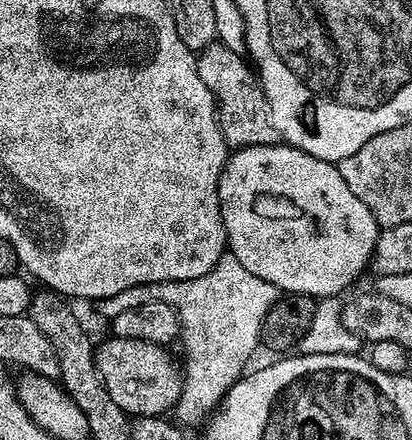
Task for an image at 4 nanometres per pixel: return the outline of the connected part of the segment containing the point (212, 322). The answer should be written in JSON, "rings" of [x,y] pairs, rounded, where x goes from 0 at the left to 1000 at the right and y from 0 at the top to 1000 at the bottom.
{"rings":[[[544,582],[527,591],[527,600],[517,600],[517,609],[507,609],[507,618],[498,618],[498,627],[478,627],[468,636],[374,641],[313,655],[303,670],[303,686],[311,695],[398,686],[425,702],[434,720],[434,768],[439,780],[444,777],[444,805],[454,811],[434,923],[444,927],[473,923],[512,936],[551,898],[553,882],[568,868],[578,868],[602,839],[600,820],[607,818],[619,786],[631,784],[629,757],[633,736],[643,727],[643,709],[653,709],[653,700],[663,700],[663,691],[680,675],[682,661],[663,645],[653,645],[653,636],[633,636],[633,627],[614,627],[614,618],[602,618],[585,602],[585,591]]]}

